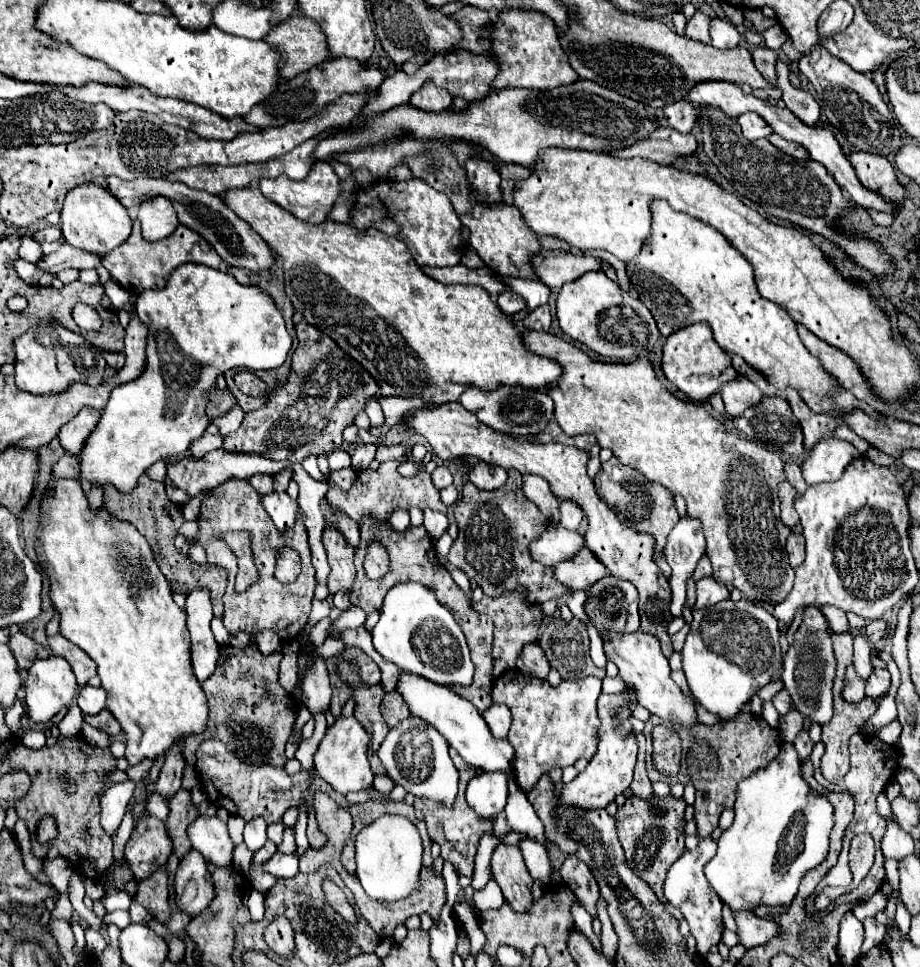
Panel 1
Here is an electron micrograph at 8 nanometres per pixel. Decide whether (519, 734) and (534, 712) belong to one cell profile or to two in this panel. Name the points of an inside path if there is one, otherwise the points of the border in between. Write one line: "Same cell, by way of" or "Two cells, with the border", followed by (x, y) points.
Same cell, by way of (521, 732)

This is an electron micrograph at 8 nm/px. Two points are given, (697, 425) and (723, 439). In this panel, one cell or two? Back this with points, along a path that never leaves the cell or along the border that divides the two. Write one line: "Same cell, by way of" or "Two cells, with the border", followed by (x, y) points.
Same cell, by way of (708, 436)

